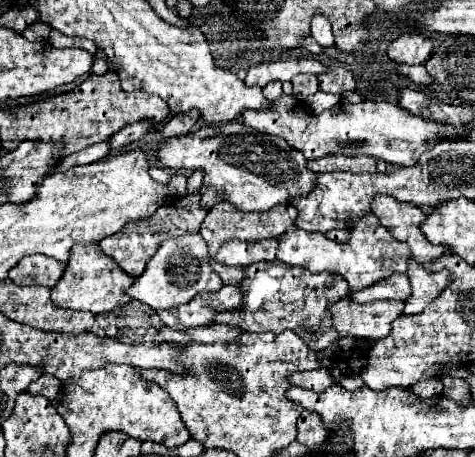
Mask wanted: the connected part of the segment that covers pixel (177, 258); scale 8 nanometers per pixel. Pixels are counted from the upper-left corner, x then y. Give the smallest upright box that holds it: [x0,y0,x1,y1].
[128,235,222,311]

